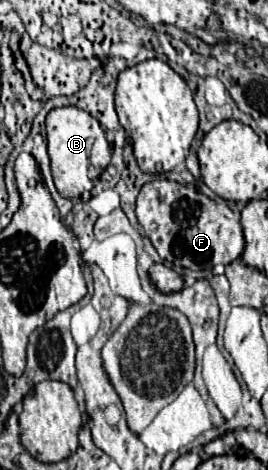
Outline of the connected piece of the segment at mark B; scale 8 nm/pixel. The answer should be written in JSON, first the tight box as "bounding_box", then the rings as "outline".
{"bounding_box":[46,107,112,199],"outline":[[[78,107],[52,109],[46,117],[48,131],[48,155],[52,161],[52,177],[58,193],[68,199],[76,199],[86,191],[92,191],[100,173],[110,163],[112,147],[106,139],[100,123],[86,111]]]}

